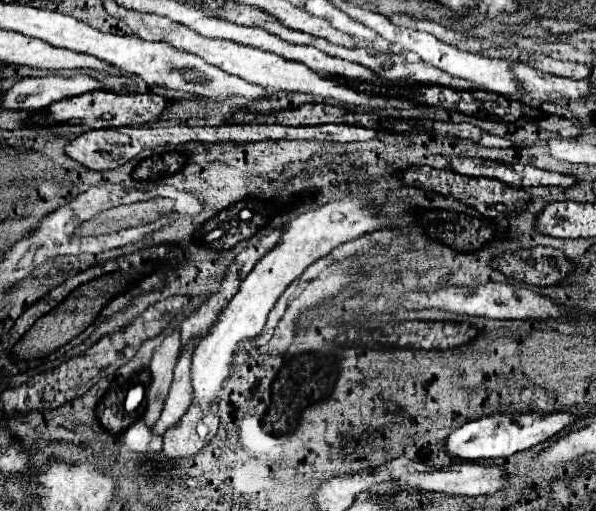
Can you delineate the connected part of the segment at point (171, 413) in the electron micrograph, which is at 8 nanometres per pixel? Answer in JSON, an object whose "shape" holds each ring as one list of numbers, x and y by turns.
{"shape":[[189,343,189,347,185,347,185,351,181,353,181,357,179,357,179,361,175,365,175,377,173,377,169,395,165,399,163,413,161,413,159,421,153,425,155,435,163,435,171,427,175,427,179,423,179,419,185,415,185,411,189,409,189,399,191,399,189,359,191,359,193,347,195,347,195,343]]}

